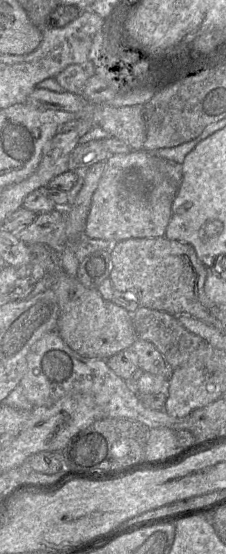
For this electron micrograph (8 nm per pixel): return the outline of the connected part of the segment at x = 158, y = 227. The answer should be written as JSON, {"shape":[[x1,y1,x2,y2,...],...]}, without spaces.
{"shape":[[144,149,110,155,93,194,83,236,110,242,163,237,181,179,181,164,167,161]]}

